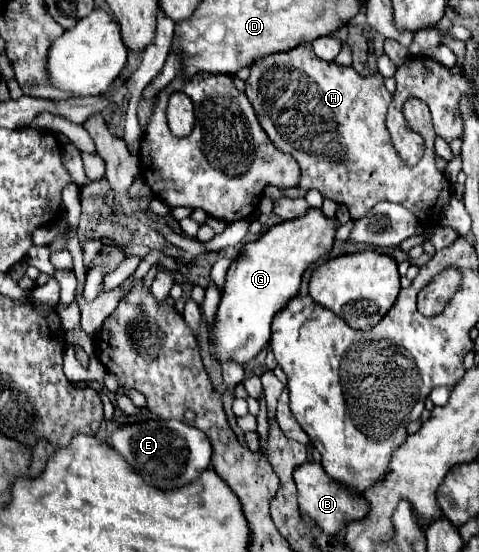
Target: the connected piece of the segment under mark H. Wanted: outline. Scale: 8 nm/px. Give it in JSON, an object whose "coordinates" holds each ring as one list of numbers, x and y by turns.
{"coordinates":[[307,42,289,52,279,52,257,60,251,66,251,76,247,80,245,94,255,108,261,128,267,132,275,148,285,154,291,154,301,168,301,178,295,188,267,186,263,190,263,194,271,196,273,200,281,196,293,196,293,198,305,196,307,190,315,188,325,198,331,198,337,204,345,204,353,220,359,220,361,216,365,216,367,210,371,210,377,202,387,200,387,202,405,206,409,212,417,216,423,212,419,218,425,222,429,222,425,218,427,214,431,214,429,218,433,220,439,218,441,210,447,206,447,200,451,200,451,182,435,166,435,150,433,150,435,130,431,124,431,114,427,104,419,98,407,98,407,102,403,104,403,114,407,122,411,122,413,132,421,134,425,140,423,158,415,166,407,166,399,156,399,152,395,150,395,146,391,144,391,134,387,132,385,118,387,118,387,106,393,100,393,94,385,88,383,76,379,72,373,76,361,76,351,66,325,62,313,54,311,44]]}

